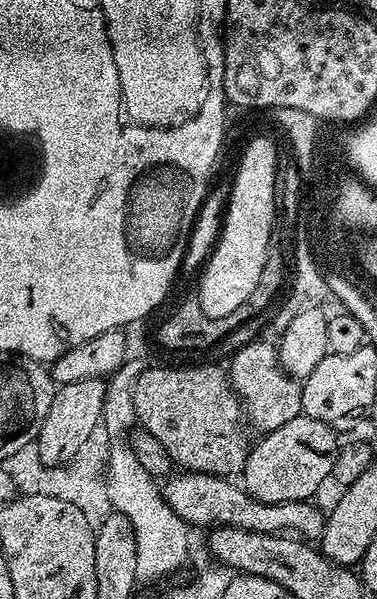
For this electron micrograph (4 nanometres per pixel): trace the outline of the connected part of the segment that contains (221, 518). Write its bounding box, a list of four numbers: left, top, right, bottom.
[164,470,326,542]

